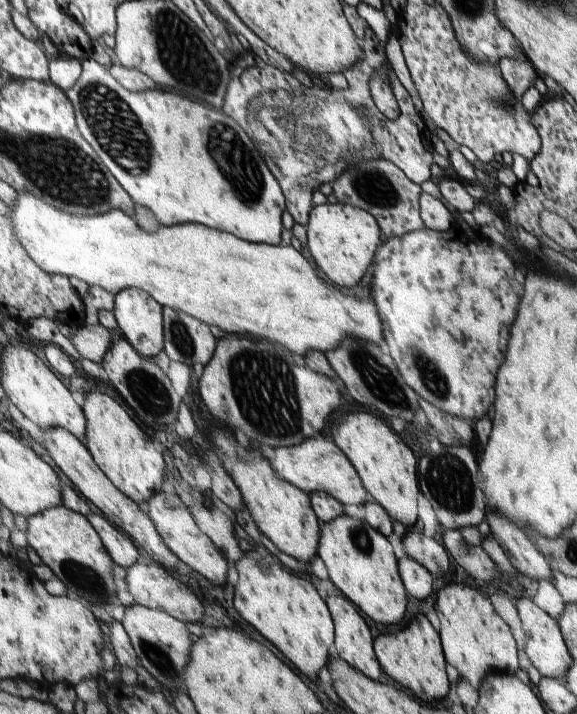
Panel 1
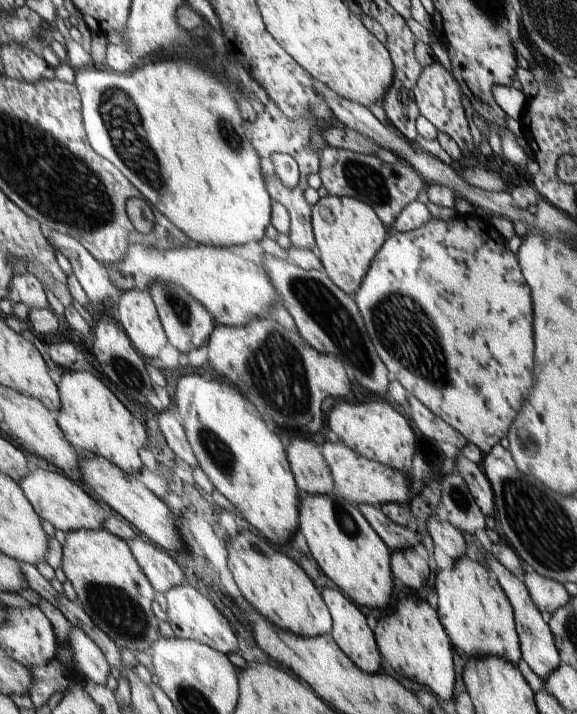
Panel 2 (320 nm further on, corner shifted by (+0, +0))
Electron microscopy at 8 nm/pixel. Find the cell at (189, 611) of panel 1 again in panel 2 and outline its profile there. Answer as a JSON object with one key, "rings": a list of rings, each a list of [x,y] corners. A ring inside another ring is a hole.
{"rings":[[[186,582],[175,586],[164,593],[168,605],[168,623],[179,639],[192,639],[204,643],[214,650],[221,650],[224,654],[238,652],[238,640],[232,632],[228,620],[214,608],[214,604],[202,596],[198,590]]]}

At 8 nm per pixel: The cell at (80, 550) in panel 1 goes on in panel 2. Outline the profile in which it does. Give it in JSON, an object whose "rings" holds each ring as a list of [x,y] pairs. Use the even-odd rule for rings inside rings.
{"rings":[[[80,529],[70,531],[66,536],[63,547],[63,571],[66,578],[73,584],[78,602],[81,607],[90,615],[90,618],[97,624],[121,650],[150,652],[152,645],[160,640],[158,624],[160,620],[152,614],[152,600],[154,600],[154,587],[146,578],[137,558],[134,558],[128,542],[113,535],[106,529],[98,531]]]}

